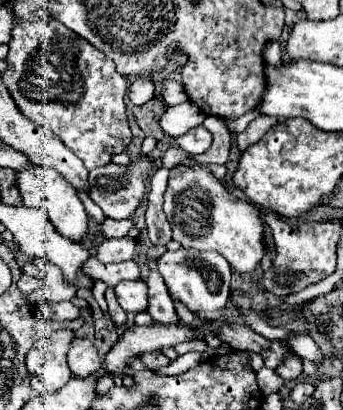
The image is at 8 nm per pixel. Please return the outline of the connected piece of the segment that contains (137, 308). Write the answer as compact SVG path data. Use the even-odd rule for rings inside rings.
M123 280L115 288L119 306L125 312L143 312L147 310L147 284L143 280Z

